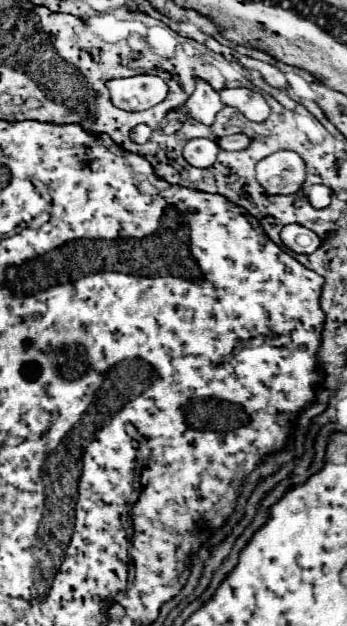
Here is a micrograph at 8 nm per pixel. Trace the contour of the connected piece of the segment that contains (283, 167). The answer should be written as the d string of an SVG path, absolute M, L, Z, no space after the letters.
M275 151L257 163L257 181L267 195L293 195L305 181L305 163L293 151Z

